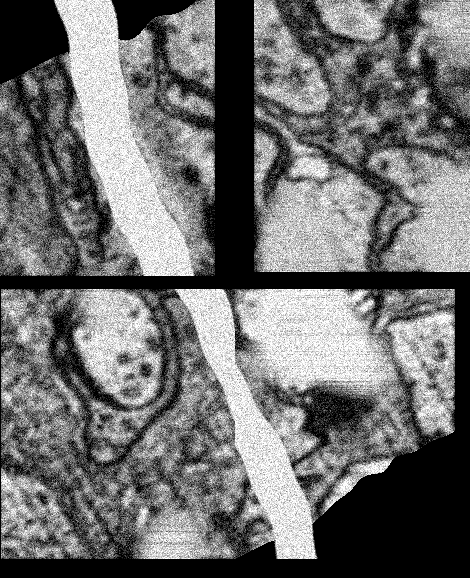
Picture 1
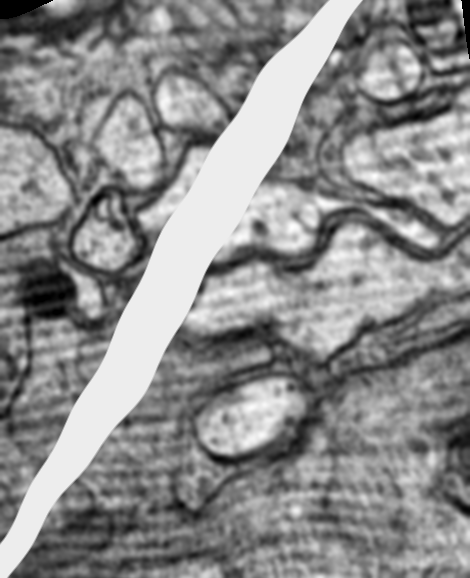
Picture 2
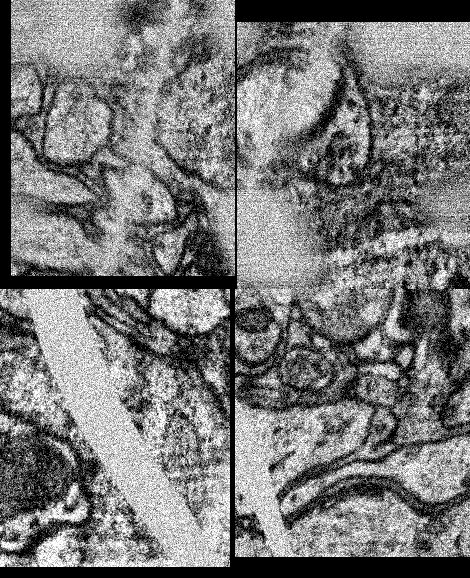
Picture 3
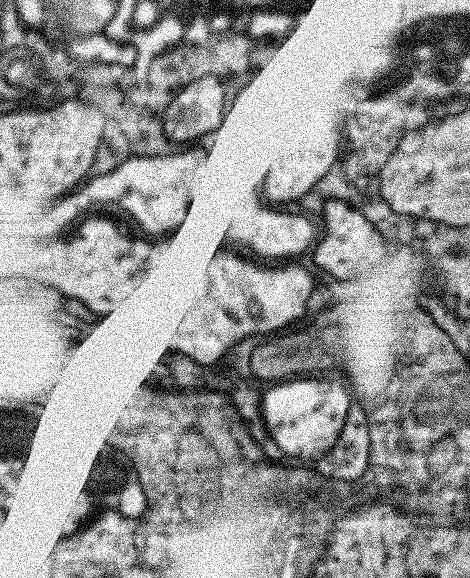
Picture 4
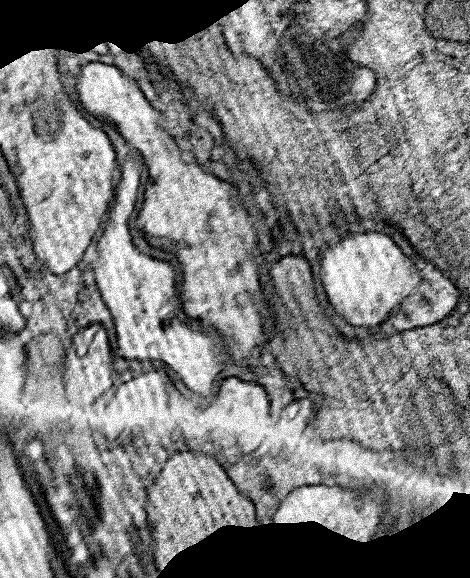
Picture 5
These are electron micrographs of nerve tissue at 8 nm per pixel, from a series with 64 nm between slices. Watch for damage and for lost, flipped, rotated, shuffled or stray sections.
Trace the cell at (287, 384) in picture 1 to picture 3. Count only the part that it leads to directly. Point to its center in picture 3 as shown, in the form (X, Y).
(169, 250)

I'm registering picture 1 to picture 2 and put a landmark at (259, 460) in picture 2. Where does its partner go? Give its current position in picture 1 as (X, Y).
(78, 373)

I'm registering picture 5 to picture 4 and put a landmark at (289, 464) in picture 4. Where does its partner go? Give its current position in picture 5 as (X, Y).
(396, 230)

